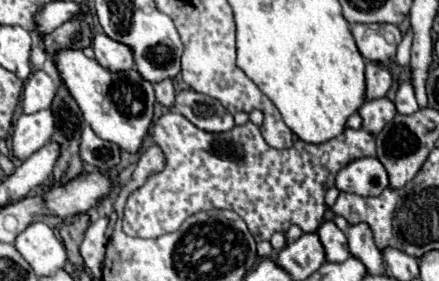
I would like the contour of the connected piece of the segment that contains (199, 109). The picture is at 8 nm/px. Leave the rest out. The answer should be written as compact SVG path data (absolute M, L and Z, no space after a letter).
M192 88L176 94L174 112L180 112L196 128L206 132L226 132L234 128L232 114L216 98L194 92Z

